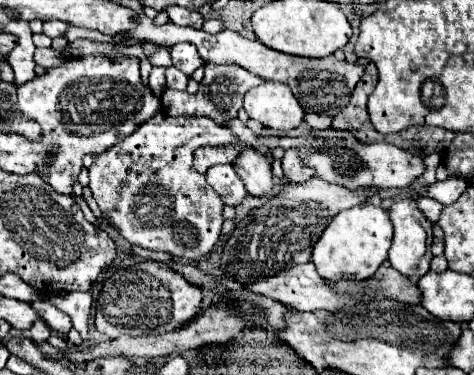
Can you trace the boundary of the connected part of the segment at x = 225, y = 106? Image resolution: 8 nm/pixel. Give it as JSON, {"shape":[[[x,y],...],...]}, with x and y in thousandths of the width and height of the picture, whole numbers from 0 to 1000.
{"shape":[[[435,171],[435,208],[447,208],[447,224],[422,224],[418,251],[397,251],[397,245],[376,245],[376,240],[346,240],[342,251],[342,293],[354,309],[439,309],[447,320],[456,320],[460,331],[473,331],[477,320],[498,315],[502,293],[511,288],[511,261],[515,251],[553,224],[557,213],[498,171]]]}

